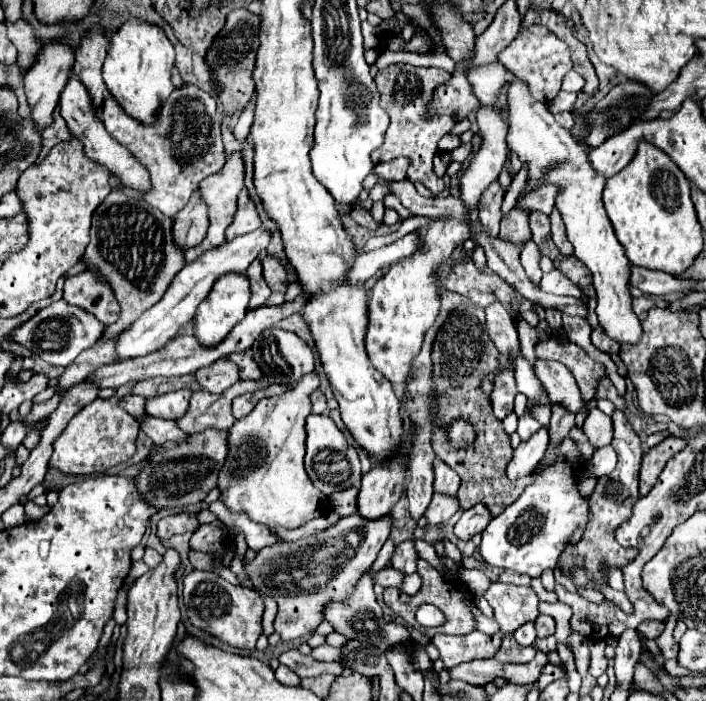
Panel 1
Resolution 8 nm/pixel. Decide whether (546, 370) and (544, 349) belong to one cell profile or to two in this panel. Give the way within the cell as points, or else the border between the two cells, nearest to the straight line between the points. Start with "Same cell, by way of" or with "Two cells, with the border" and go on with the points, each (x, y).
Two cells, with the border (538, 358), (556, 360), (566, 365), (578, 384), (581, 398), (589, 405)

